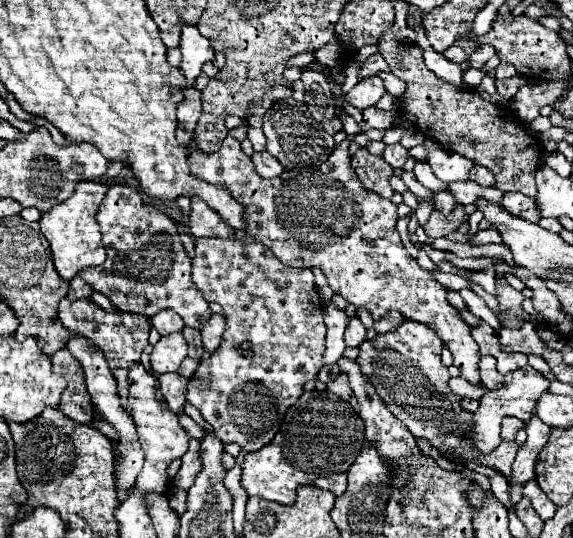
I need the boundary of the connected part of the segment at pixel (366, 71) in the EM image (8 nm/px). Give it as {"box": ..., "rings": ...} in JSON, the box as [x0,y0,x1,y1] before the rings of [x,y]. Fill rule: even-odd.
{"box":[361,53,389,79],"rings":[[[375,53],[375,55],[371,55],[371,57],[363,63],[363,67],[361,67],[361,77],[365,79],[365,77],[371,77],[371,75],[377,75],[379,71],[389,71],[389,65],[385,63],[385,59],[383,59],[381,53]]]}

